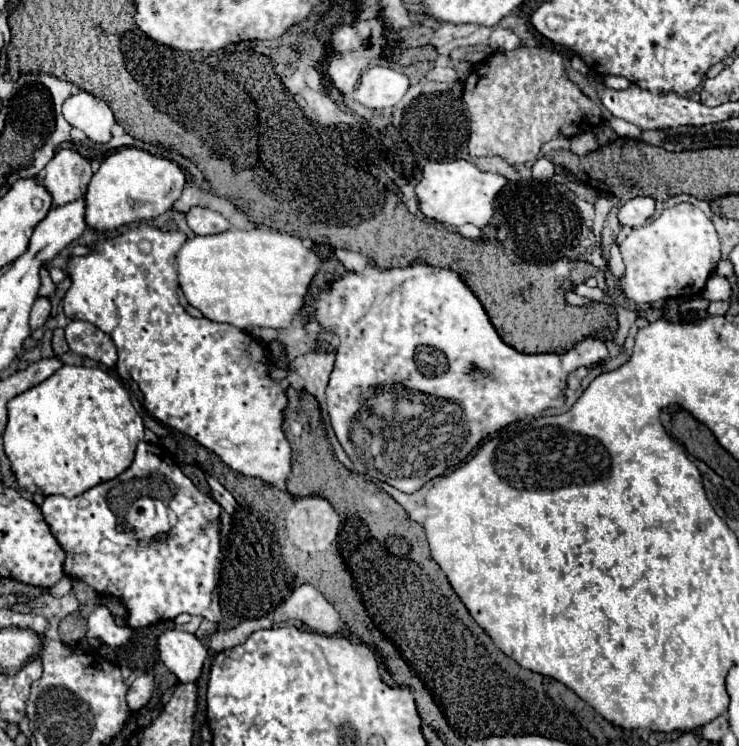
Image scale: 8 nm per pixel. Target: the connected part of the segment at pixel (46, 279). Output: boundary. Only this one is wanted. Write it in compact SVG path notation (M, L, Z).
M45 266L41 268L39 276L41 276L41 288L39 288L39 296L41 296L41 298L49 298L49 300L51 300L51 298L55 296L57 286L55 286L55 282L51 280L51 276L49 276L49 272L47 272L47 268L45 268Z

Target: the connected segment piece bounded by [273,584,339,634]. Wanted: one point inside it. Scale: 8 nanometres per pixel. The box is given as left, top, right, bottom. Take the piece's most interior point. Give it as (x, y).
(307, 604)

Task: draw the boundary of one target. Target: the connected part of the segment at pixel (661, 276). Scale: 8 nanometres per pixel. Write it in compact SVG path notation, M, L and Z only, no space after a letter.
M689 202L671 206L663 210L657 220L635 228L619 248L625 262L621 290L629 300L637 304L701 294L721 258L719 238L711 220Z

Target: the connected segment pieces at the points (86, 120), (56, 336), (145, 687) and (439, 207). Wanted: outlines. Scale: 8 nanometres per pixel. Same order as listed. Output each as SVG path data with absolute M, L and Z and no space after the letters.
M77 90L65 100L63 116L73 128L83 130L93 142L109 142L115 118L105 100L85 90Z
M55 328L53 330L53 352L55 356L61 356L69 350L67 342L65 342L65 336L63 336L63 328Z
M151 674L139 676L139 678L131 684L131 688L129 688L129 692L127 692L127 704L129 704L129 708L137 712L137 710L141 710L143 706L147 706L149 700L153 698L153 694L155 694L155 688L157 688L157 684L155 684L155 678L153 678Z
M467 160L453 162L429 162L423 168L423 178L415 186L419 208L427 218L435 218L437 222L455 222L455 226L463 226L467 222L483 228L493 216L493 200L495 194L507 184L507 180L499 174L481 172Z

